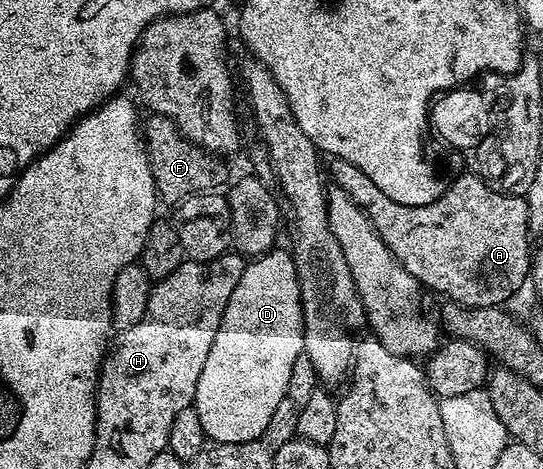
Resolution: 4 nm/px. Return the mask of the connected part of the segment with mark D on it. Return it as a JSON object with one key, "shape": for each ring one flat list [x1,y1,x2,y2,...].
{"shape":[[272,248,247,262,241,281,237,288,233,288,233,296,229,296,225,316,221,316,213,348,209,348,209,360,205,360,205,368,201,368,201,380,197,380,193,405,197,416,201,416,201,428,205,428,210,441,259,440,277,404,287,397,293,360,297,360,297,356,303,353,303,309,295,259,290,249,279,249]]}

